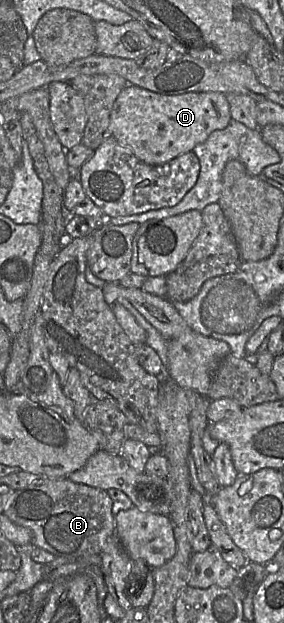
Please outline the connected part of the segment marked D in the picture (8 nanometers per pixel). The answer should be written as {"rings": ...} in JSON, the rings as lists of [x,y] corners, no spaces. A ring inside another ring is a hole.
{"rings":[[[127,85],[118,95],[110,114],[109,135],[132,150],[148,165],[161,165],[193,151],[209,135],[225,129],[231,121],[226,94],[220,92],[190,92],[162,95],[147,89]]]}

